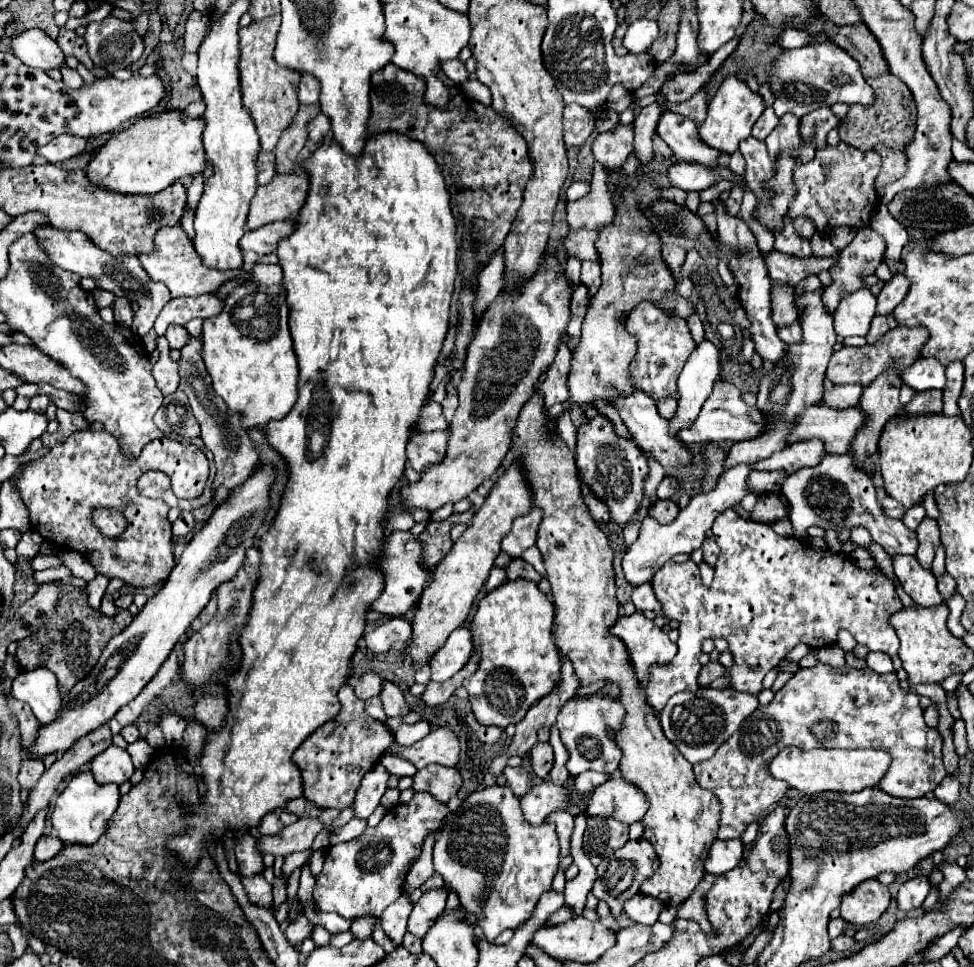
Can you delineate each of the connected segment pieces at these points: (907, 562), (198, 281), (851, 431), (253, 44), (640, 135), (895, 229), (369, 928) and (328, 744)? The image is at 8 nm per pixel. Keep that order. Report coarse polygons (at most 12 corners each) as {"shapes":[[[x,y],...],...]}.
{"shapes":[[[893,556],[903,590],[919,606],[941,604],[937,580],[917,556]],[[181,224],[139,254],[171,298],[215,294],[245,270],[205,268]],[[859,406],[807,408],[789,442],[821,438],[847,454],[869,414]],[[281,16],[239,30],[239,80],[261,150],[299,110],[273,60]],[[647,106],[633,122],[633,154],[651,164],[659,106]],[[885,204],[869,224],[885,240],[885,264],[893,274],[901,266],[901,248],[909,234]],[[363,914],[351,922],[355,938],[371,938],[379,918]],[[345,684],[295,752],[303,796],[349,808],[393,742]]]}

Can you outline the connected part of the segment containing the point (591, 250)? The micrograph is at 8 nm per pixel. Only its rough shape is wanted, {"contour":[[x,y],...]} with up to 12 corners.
{"contour":[[599,228],[569,230],[565,258],[599,262]]}

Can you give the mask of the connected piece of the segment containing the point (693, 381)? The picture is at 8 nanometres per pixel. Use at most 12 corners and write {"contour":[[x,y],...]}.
{"contour":[[701,340],[677,380],[671,434],[691,426],[719,376],[719,348]]}

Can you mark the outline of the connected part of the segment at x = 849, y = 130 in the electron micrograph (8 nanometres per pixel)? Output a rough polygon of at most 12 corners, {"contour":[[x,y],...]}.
{"contour":[[893,74],[869,78],[877,102],[849,106],[843,142],[883,158],[875,188],[905,172],[913,94]]}

